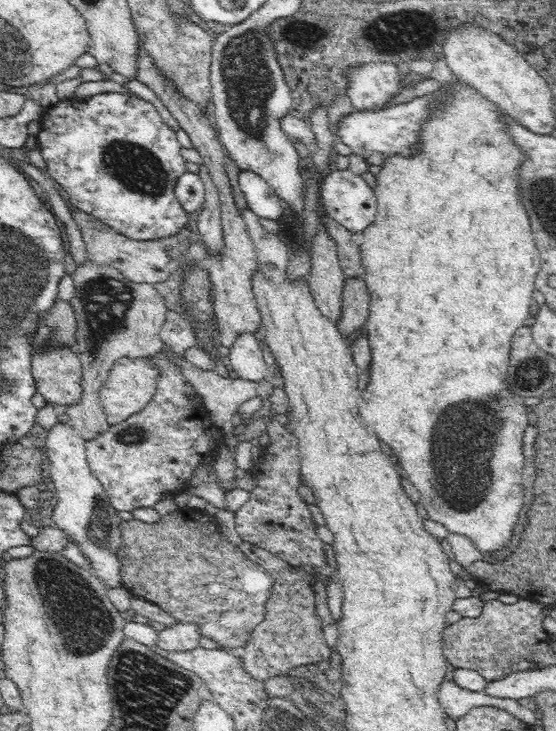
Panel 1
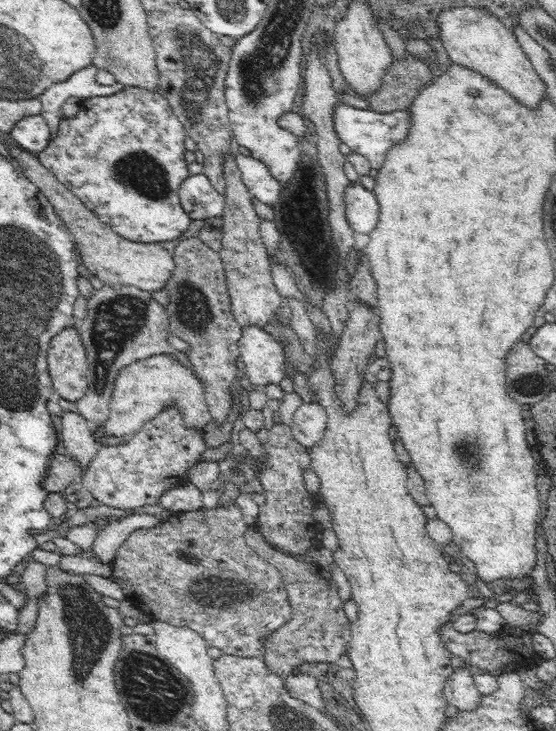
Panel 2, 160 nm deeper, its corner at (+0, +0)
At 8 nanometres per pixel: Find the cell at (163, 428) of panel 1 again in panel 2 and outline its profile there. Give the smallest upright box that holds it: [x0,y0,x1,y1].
[81,406,209,510]

